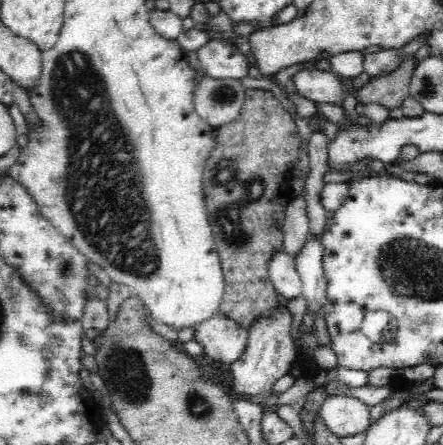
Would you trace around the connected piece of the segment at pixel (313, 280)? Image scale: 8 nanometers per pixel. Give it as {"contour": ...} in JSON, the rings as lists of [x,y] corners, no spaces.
{"contour":[[[307,235],[301,251],[295,255],[296,269],[301,277],[302,294],[307,299],[309,311],[317,311],[325,303],[327,279],[323,265],[322,235]]]}

